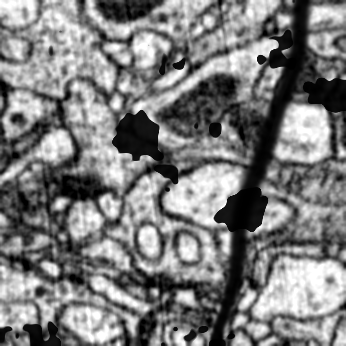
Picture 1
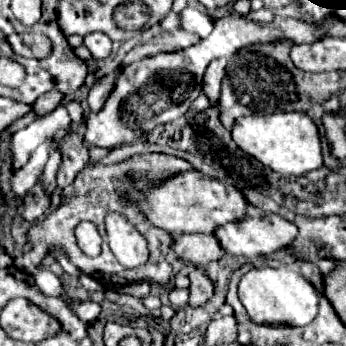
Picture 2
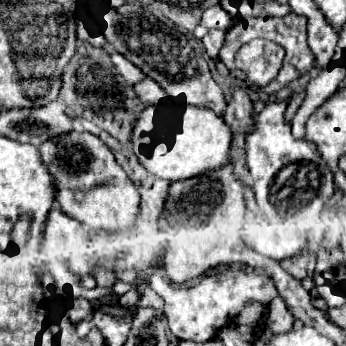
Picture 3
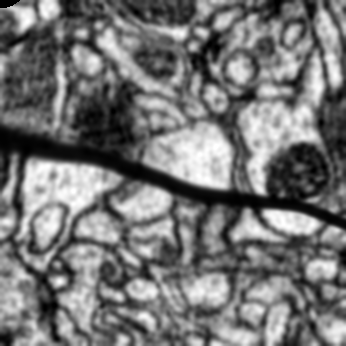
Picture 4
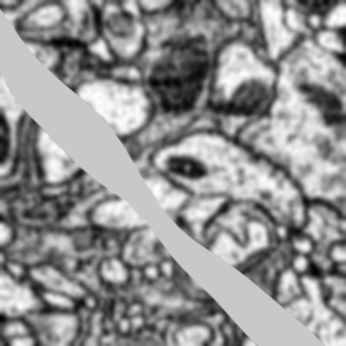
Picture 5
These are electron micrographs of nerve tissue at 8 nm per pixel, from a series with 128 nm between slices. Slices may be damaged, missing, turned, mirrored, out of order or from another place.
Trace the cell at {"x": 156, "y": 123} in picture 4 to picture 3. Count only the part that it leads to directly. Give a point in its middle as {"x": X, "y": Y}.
{"x": 148, "y": 90}

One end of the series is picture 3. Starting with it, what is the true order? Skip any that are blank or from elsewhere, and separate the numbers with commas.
3, 4, 5, 1, 2

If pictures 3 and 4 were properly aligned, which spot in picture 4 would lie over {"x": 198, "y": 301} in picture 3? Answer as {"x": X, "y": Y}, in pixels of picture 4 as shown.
{"x": 204, "y": 286}

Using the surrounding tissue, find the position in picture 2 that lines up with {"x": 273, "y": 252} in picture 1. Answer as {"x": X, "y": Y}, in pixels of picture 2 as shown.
{"x": 251, "y": 266}

